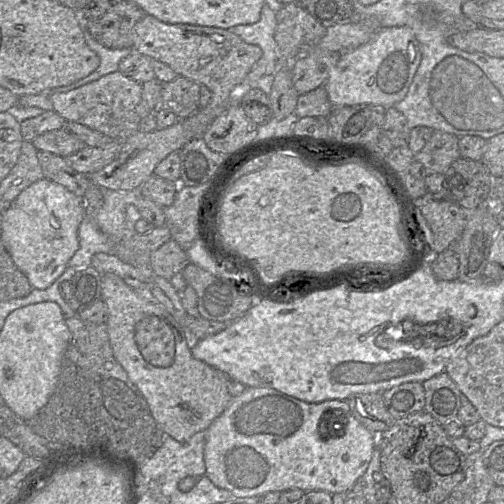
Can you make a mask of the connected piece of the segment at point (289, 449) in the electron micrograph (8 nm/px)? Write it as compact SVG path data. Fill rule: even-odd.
M246 387L243 393L232 397L224 411L206 429L206 440L204 446L204 463L207 477L219 488L227 489L233 497L259 497L267 492L282 492L290 489L301 489L303 491L320 490L330 494L346 493L356 481L366 472L372 459L373 452L378 446L378 436L363 426L360 421L352 414L350 406L345 400L326 400L320 403L307 403L292 396L284 394L273 388ZM337 415L345 423L333 422L332 417L324 424L326 416Z

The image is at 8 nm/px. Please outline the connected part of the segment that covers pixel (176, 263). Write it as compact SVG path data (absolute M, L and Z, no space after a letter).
M172 239L152 251L150 255L151 269L166 280L182 272L189 263L186 251Z

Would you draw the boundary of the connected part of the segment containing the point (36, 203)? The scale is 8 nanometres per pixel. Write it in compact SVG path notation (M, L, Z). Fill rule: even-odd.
M46 178L25 188L6 210L2 242L34 289L48 288L64 272L79 247L78 228L85 216L83 197Z

